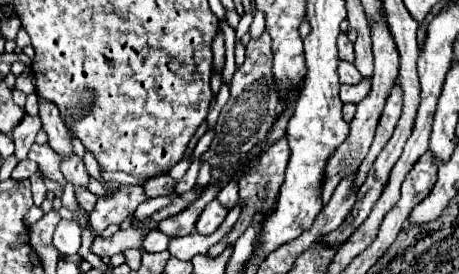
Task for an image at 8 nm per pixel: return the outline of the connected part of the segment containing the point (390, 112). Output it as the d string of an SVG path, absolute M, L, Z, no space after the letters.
M394 82L392 90L390 90L390 96L388 96L388 100L386 100L384 112L382 112L382 116L380 116L380 122L378 122L376 136L374 136L374 142L372 142L372 146L370 146L370 152L368 152L368 156L364 158L364 162L360 164L360 170L356 172L356 190L364 184L364 178L366 178L368 170L370 170L370 166L374 164L378 152L386 146L386 142L390 140L390 136L392 136L392 132L394 132L394 126L396 126L396 122L398 122L398 118L400 118L400 110L402 110L400 98L402 98L400 82Z

